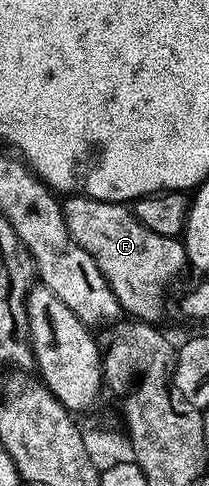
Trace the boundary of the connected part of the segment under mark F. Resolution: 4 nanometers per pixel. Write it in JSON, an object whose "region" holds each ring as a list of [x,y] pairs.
{"region":[[[71,195],[63,198],[61,205],[66,228],[72,241],[76,241],[76,245],[80,245],[80,249],[84,249],[84,253],[88,253],[92,261],[96,261],[96,269],[104,273],[104,281],[108,281],[123,312],[135,320],[157,324],[162,310],[166,307],[166,290],[169,289],[170,282],[188,267],[186,248],[183,247],[181,238],[164,237],[160,233],[152,233],[152,229],[144,229],[144,225],[140,225],[133,210],[121,203],[90,199],[87,195]]]}

